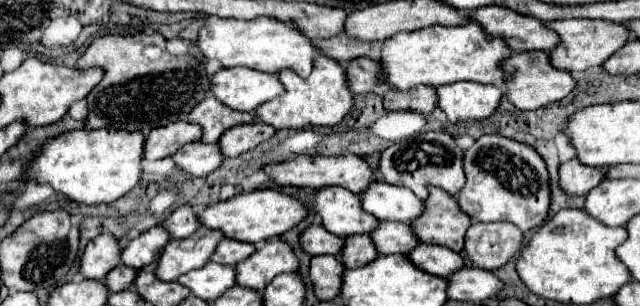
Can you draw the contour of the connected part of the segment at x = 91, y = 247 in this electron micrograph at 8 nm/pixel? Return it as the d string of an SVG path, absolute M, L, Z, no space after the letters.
M99 235L83 251L83 257L79 261L79 273L85 279L101 281L105 275L119 263L119 241L113 235Z

